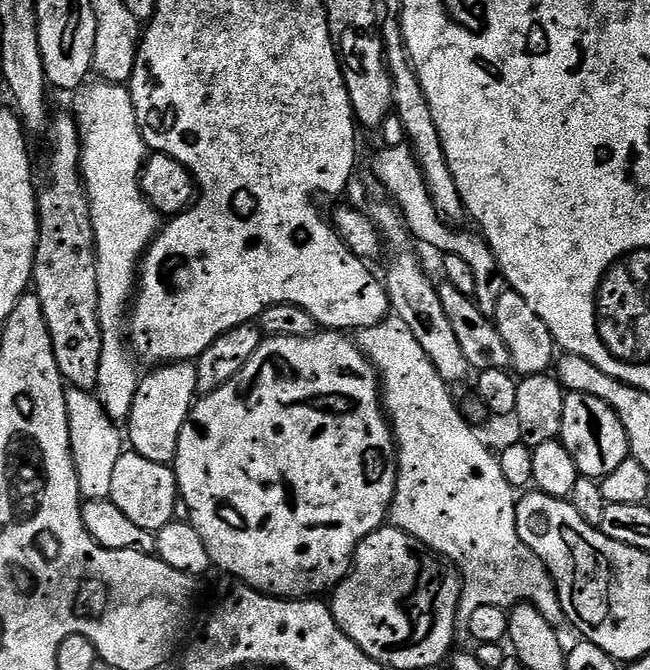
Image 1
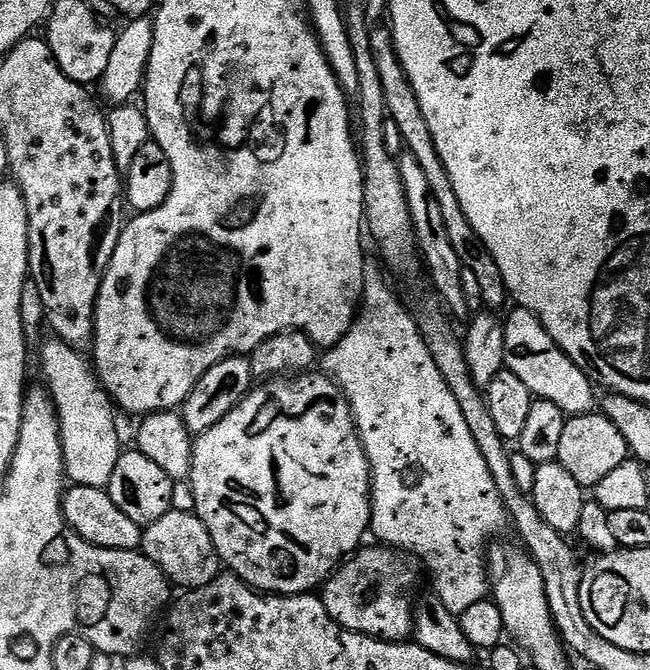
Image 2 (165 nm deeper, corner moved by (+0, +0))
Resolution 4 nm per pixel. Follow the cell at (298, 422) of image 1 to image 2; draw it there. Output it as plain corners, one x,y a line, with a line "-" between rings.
296,374
291,378
273,378
260,382
244,397
244,401
218,426
199,433
192,446
192,500
196,503
195,515
206,526
210,538
214,542
216,552
220,555
223,567
235,572
249,588
265,594
282,596
298,596
319,589
324,581
340,567
345,558
351,557
365,543
372,522
372,473
368,471
368,459
364,447
360,445
360,436
356,433
356,423
352,417
352,407
348,399
340,391
339,384
327,374

